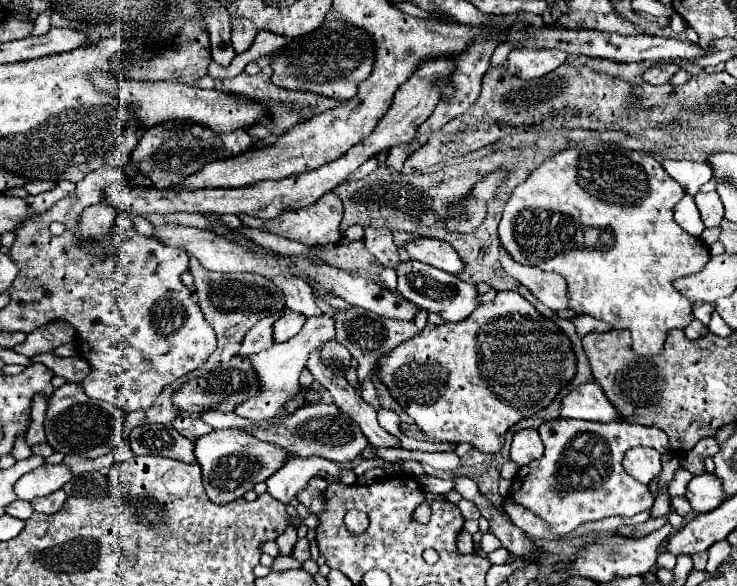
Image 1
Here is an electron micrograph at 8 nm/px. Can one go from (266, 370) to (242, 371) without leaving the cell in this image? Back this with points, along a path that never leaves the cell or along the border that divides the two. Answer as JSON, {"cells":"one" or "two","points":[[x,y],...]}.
{"cells":"two","points":[[233,412],[237,406],[246,402],[247,398],[258,396],[261,393],[258,376],[249,357]]}

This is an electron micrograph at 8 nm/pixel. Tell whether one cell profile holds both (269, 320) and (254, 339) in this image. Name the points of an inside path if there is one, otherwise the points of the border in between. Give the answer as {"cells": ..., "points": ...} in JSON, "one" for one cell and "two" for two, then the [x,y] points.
{"cells":"one","points":[[254,336]]}

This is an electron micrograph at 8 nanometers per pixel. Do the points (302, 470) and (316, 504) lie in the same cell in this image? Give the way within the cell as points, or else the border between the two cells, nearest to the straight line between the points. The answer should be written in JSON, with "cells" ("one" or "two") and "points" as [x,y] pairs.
{"cells":"two","points":[[296,498],[297,492],[304,490],[304,487],[307,486],[307,482],[312,477],[319,475]]}

